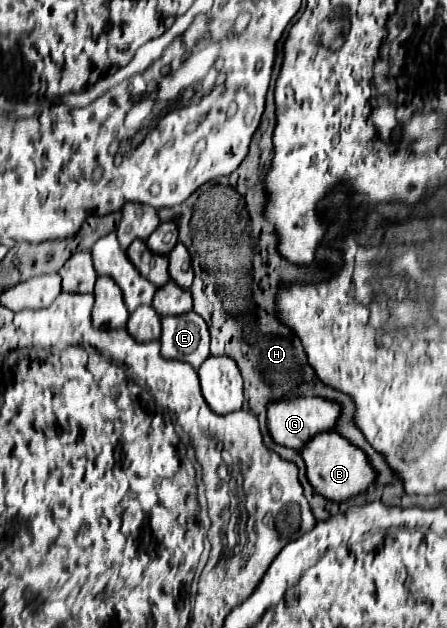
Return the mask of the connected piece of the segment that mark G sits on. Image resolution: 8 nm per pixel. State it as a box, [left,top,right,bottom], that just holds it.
[268,397,342,451]

